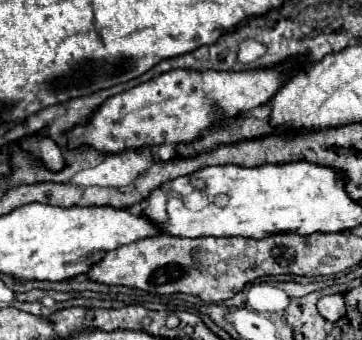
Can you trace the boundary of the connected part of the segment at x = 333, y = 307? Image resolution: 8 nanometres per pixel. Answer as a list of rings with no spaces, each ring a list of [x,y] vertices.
[[[334,294],[334,296],[322,296],[318,300],[318,312],[322,314],[324,320],[328,320],[330,324],[336,324],[340,318],[346,316],[346,308],[344,308],[344,296],[342,294]]]

